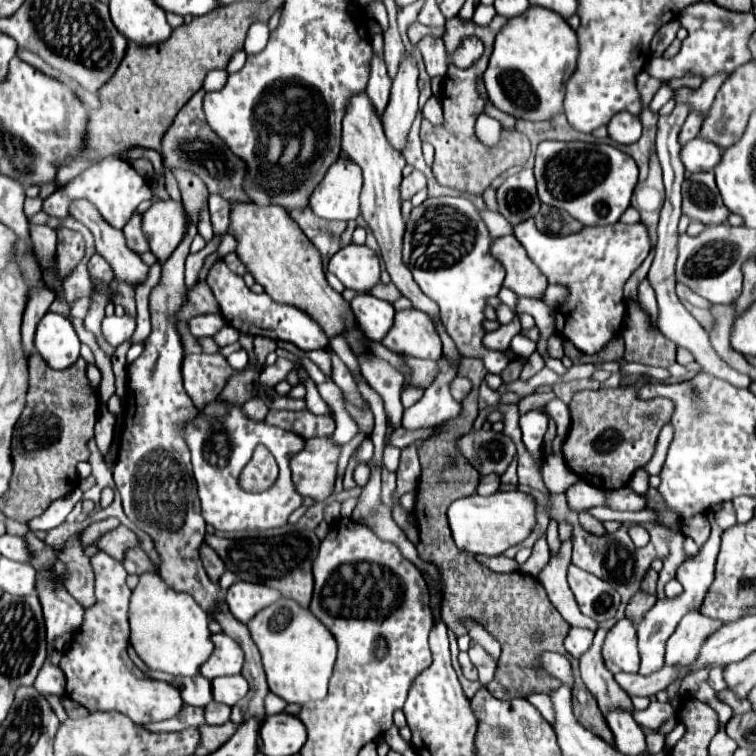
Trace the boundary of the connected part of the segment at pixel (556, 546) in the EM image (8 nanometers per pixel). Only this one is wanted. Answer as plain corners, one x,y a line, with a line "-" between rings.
550,520
550,523
547,528
547,542
550,549
550,555
555,556
560,550
561,542
559,540
558,534
558,521

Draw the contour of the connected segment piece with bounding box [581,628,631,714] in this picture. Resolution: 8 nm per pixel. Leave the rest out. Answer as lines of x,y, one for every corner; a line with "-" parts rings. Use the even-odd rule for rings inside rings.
599,628
595,632
593,646
581,656
583,682
589,688
589,692
597,698
599,708
601,708
603,714
611,712
613,708
631,710
631,698
627,696
627,692
623,692
623,688
619,688
613,674
603,664
601,648
603,648
605,636
607,636
607,630

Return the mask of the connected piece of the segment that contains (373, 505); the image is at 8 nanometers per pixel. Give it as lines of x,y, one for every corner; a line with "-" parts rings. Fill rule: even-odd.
373,470
373,474
371,474
367,486
365,486
363,492
361,492
359,504
355,506
351,518
357,520
357,522
363,522
363,524
367,524
367,526
371,526
371,528
377,532
379,538
397,544
399,550
403,552
403,556
405,556
407,560
411,560
417,568
425,570
425,572
435,580
437,590
443,592
443,590
441,590
439,572
435,572
435,566
431,566
431,564
419,560
417,550
415,550
415,544
409,542
407,536
405,536
405,532
395,524
395,520
391,518
391,510
381,502
379,494
381,494
381,474
379,474
379,470

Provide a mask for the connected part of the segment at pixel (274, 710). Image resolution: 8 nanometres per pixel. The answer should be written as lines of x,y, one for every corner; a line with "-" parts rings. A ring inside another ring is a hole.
267,694
267,700
265,700
265,710
267,710
267,714
279,714
279,712
283,712
283,708
287,706
287,702
283,700
283,698
279,698
279,696
275,696
275,694

